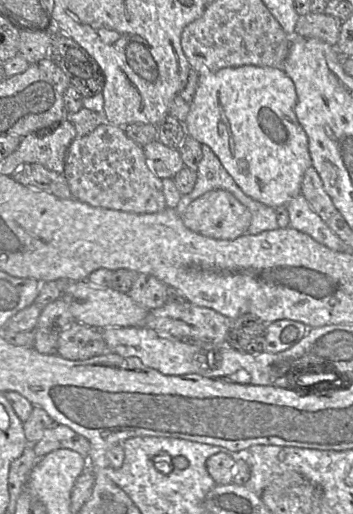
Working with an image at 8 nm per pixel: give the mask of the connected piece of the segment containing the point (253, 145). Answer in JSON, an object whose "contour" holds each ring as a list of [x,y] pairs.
{"contour":[[[255,65],[226,67],[216,72],[202,69],[184,122],[188,136],[207,145],[248,197],[272,208],[287,205],[301,194],[305,171],[312,166],[308,138],[300,125],[294,107],[297,95],[293,81],[280,69]]]}

